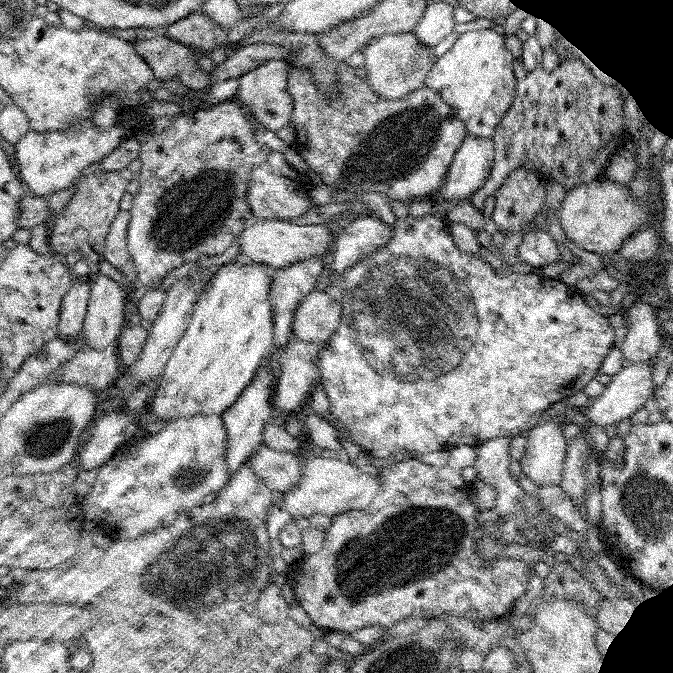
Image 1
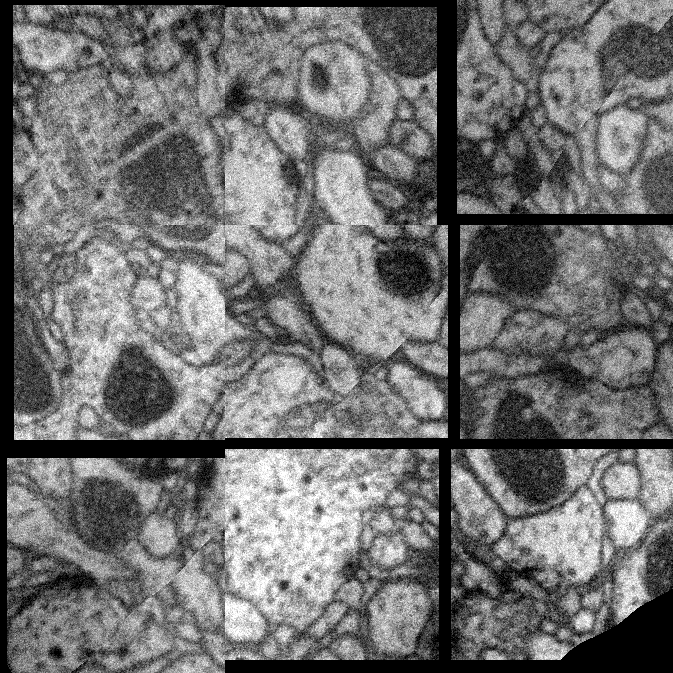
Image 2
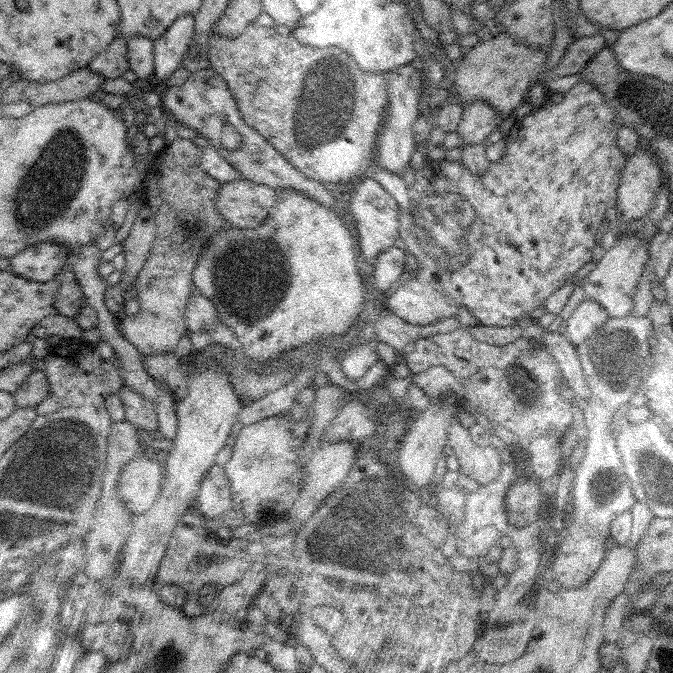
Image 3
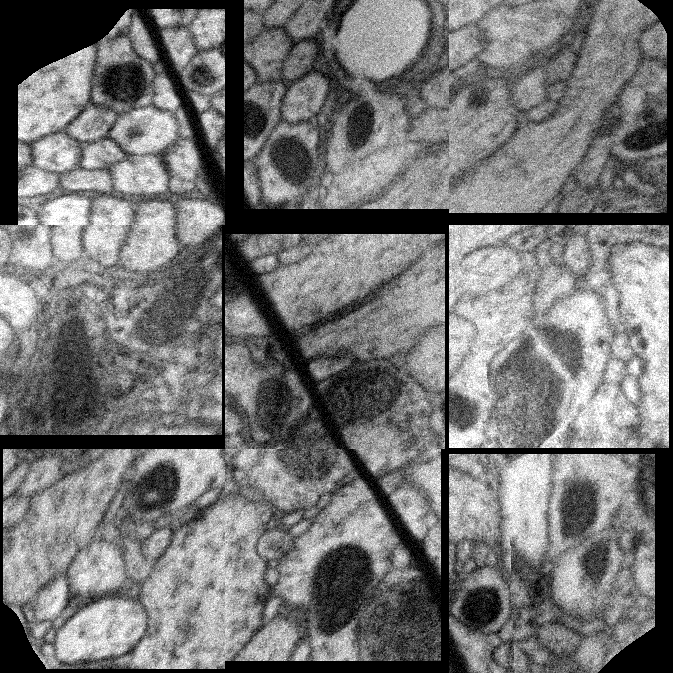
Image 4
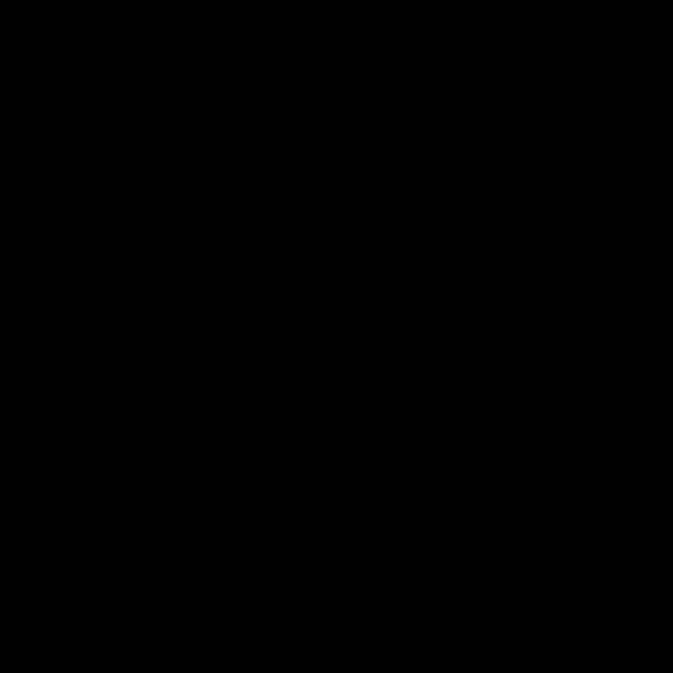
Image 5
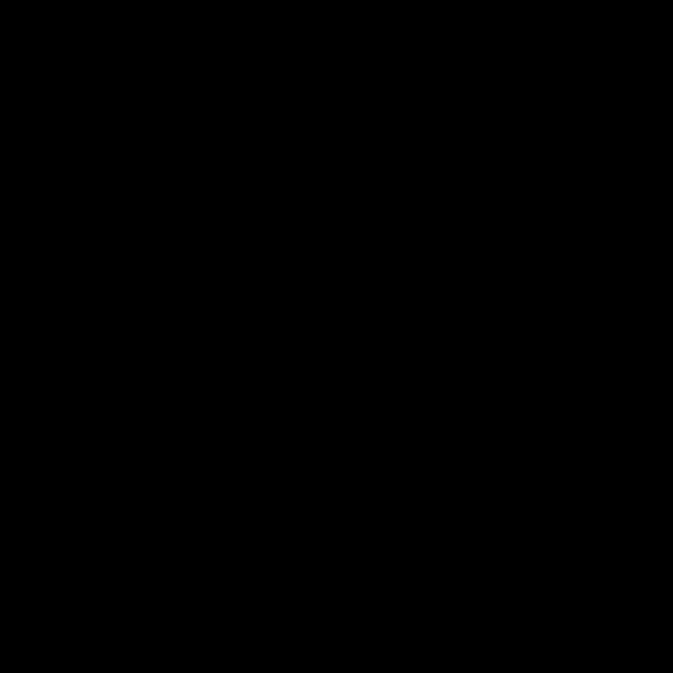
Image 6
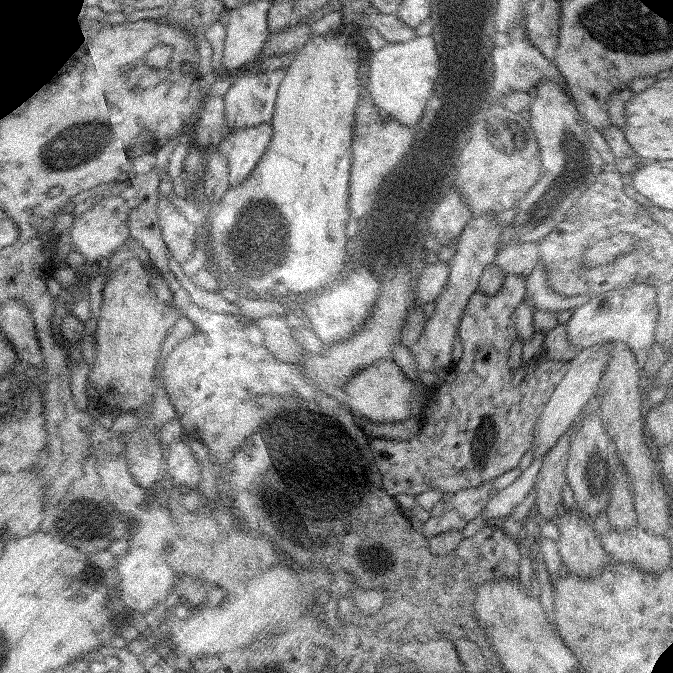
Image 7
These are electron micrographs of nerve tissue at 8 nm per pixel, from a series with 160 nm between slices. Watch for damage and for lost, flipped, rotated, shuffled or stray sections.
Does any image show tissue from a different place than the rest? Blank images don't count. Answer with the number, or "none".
4

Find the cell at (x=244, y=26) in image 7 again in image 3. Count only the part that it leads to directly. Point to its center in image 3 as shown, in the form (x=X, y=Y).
(x=169, y=51)

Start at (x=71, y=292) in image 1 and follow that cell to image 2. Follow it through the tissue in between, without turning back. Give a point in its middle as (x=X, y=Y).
(x=411, y=136)

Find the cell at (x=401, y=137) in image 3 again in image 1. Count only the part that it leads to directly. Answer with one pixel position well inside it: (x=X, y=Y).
(x=470, y=164)

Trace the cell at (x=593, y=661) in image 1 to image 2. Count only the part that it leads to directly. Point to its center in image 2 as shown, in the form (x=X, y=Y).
(x=12, y=514)

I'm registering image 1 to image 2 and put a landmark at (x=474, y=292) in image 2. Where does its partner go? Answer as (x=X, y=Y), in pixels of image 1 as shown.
(x=223, y=244)

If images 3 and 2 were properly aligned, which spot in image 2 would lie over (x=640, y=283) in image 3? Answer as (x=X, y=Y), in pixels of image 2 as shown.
(x=137, y=585)

